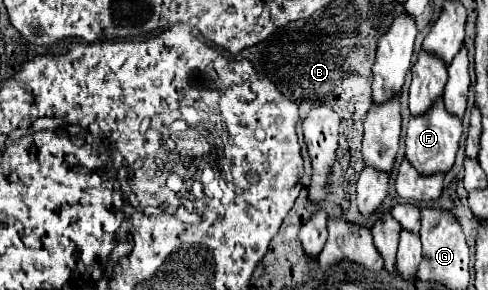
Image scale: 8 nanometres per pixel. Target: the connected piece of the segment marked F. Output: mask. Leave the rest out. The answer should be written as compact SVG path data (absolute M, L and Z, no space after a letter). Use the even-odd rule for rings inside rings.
M436 99L434 107L430 107L428 113L410 117L406 131L406 157L424 175L432 175L438 171L446 173L454 165L460 135L462 135L462 121L458 119L458 115L450 115L450 111L446 111L442 99Z

